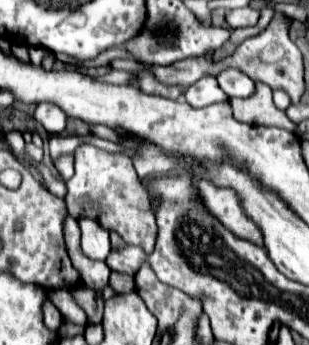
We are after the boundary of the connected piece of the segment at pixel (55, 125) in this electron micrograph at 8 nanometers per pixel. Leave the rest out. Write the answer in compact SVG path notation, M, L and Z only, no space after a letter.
M38 104L34 110L34 118L48 130L48 132L62 132L66 128L66 114L54 104Z

